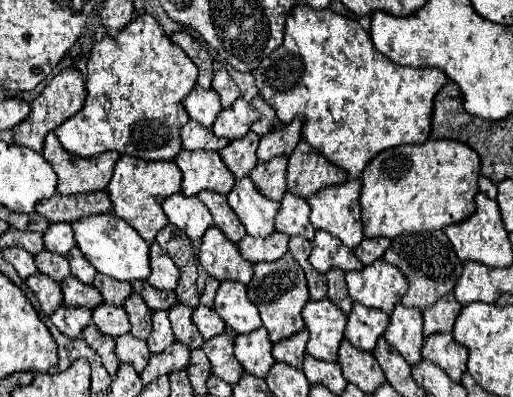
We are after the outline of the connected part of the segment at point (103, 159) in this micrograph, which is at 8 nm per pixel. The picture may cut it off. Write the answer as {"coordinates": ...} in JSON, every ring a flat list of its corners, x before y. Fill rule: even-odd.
{"coordinates":[[53,132,45,138,43,156,59,176,57,192,63,196,105,190,113,176,113,166,119,160,119,152,103,152,95,158,73,156,59,144]]}

